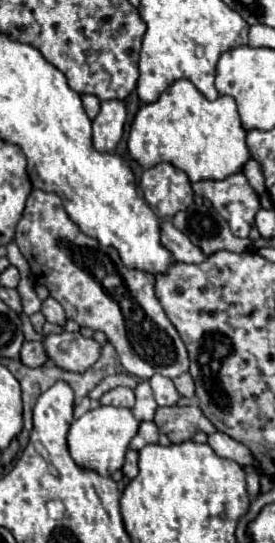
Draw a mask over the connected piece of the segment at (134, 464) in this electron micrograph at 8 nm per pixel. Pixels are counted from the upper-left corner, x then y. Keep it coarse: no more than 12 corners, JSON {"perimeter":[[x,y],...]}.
{"perimeter":[[126,452],[122,472],[128,478],[138,474],[138,452]]}

